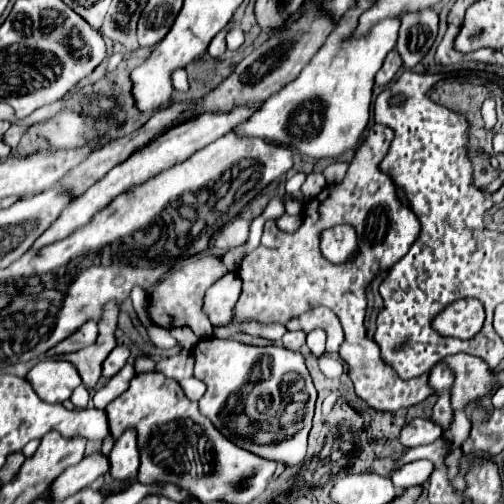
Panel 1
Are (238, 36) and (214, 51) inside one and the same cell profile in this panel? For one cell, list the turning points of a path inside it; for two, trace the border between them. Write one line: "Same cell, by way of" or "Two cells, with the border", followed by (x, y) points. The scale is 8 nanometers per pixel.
Two cells, with the border (227, 49), (225, 38), (228, 34), (228, 31), (231, 31), (234, 27)

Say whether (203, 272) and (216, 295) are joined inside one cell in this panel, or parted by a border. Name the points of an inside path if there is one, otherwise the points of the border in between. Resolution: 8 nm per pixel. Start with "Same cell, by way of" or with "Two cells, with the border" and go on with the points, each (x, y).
Two cells, with the border (213, 328), (208, 315), (203, 310), (204, 297), (206, 291), (218, 279), (221, 279), (226, 273), (231, 271)

